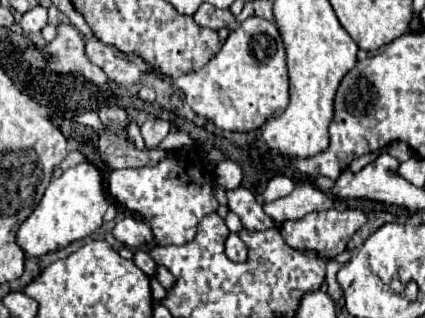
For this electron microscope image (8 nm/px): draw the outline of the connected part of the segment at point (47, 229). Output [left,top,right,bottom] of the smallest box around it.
[17,160,109,256]

